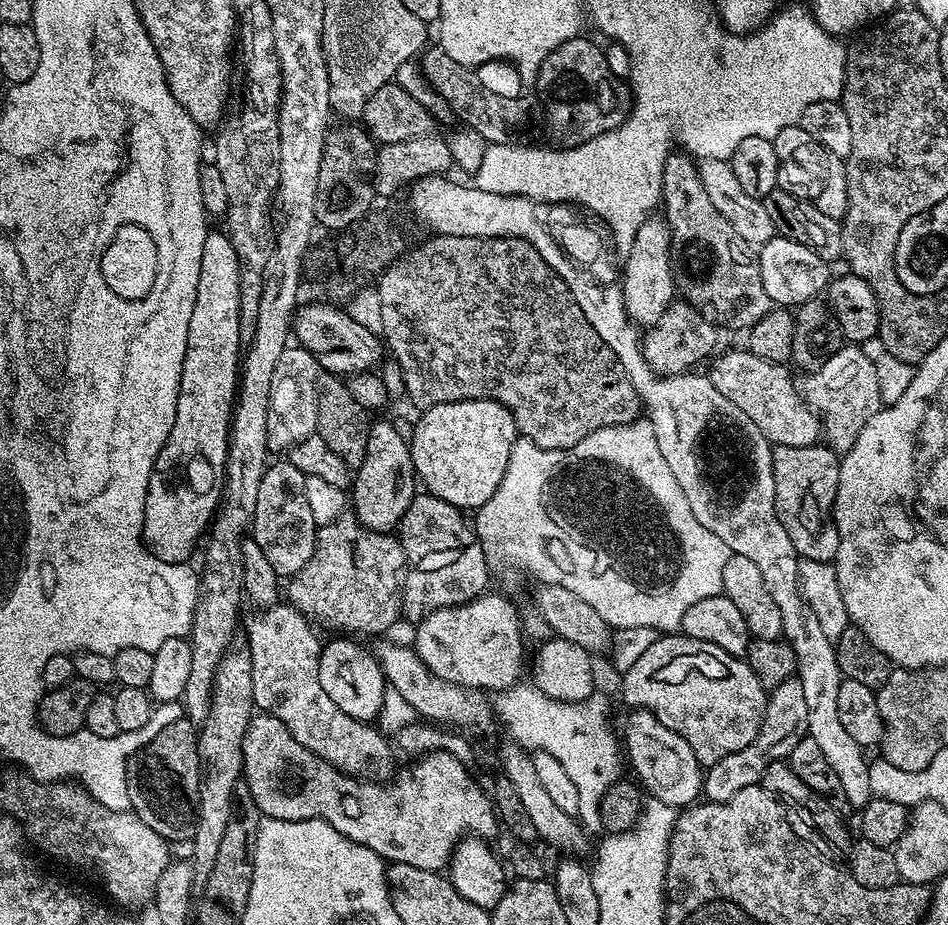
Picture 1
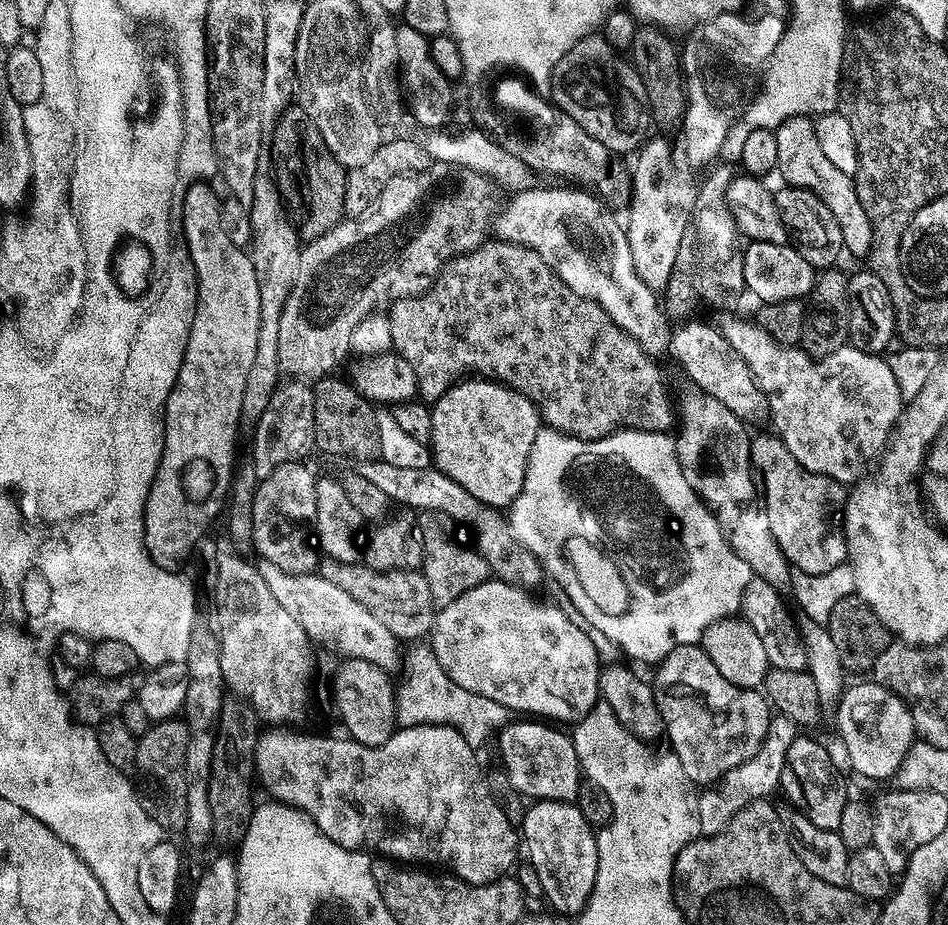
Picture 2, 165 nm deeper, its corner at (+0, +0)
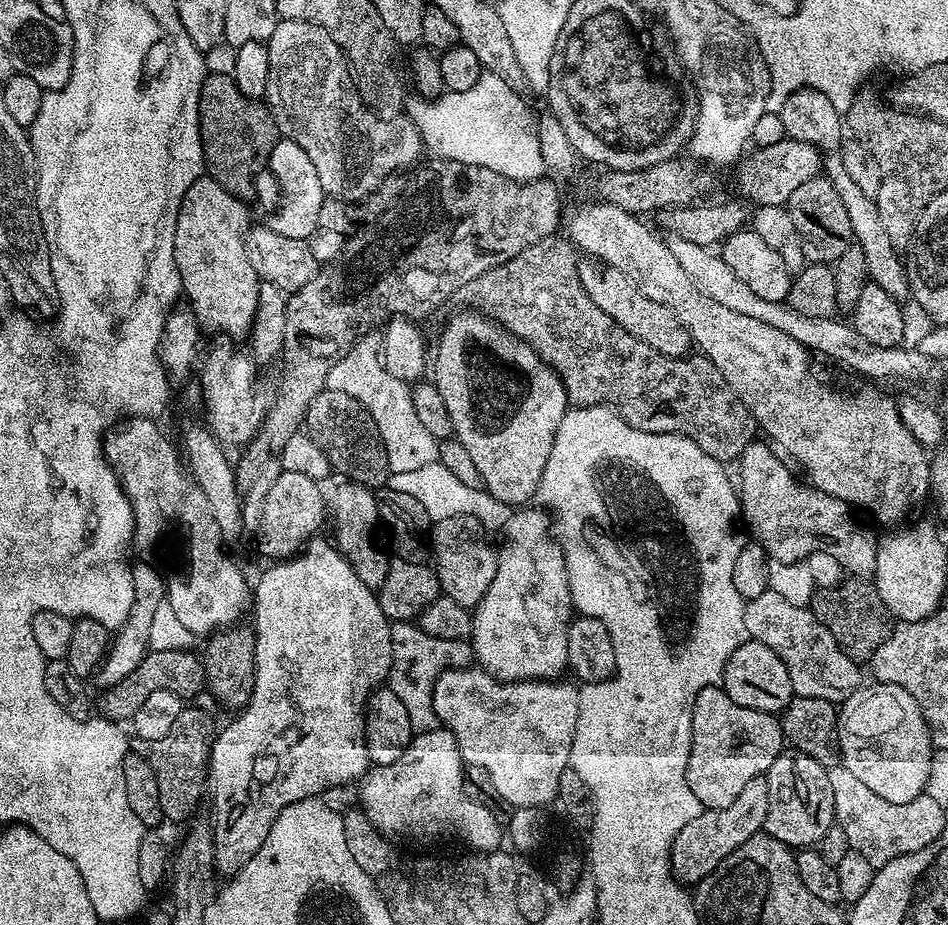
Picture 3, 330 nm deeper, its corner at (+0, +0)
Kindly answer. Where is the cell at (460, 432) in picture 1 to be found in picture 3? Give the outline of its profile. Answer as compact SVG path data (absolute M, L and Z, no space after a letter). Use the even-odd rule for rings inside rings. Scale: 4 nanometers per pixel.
M483 314L472 315L476 316L452 316L449 318L448 325L445 326L444 333L441 334L440 341L436 344L436 377L434 377L434 383L439 394L442 394L443 401L446 402L447 413L450 414L450 420L453 422L454 439L462 442L462 446L466 446L471 461L474 462L474 466L478 466L478 474L482 474L484 491L492 496L497 505L516 504L512 506L524 506L531 501L528 500L531 496L533 499L539 493L542 470L546 470L546 458L550 458L550 446L554 446L554 434L558 434L558 422L562 422L562 418L568 413L570 407L568 395L556 371L526 342L511 336L495 320L490 320Z

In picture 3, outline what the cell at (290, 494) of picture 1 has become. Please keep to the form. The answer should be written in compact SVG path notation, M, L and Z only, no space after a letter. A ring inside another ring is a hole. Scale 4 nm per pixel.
M281 471L279 478L274 482L270 492L266 495L263 503L260 526L256 544L264 556L269 556L269 561L279 562L288 560L303 549L309 540L317 535L320 523L326 520L326 496L320 493L321 485L317 481L306 478L306 474L294 474L293 472Z

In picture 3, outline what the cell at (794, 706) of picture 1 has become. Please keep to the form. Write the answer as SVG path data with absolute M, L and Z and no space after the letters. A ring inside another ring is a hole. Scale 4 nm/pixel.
M767 775L754 778L754 782L748 783L742 789L742 794L730 802L725 808L710 808L702 810L694 822L682 826L678 830L678 838L672 843L672 875L684 886L695 886L702 878L706 878L716 869L720 863L742 842L746 842L751 836L763 829L766 822L766 810L770 810L770 794L768 793Z

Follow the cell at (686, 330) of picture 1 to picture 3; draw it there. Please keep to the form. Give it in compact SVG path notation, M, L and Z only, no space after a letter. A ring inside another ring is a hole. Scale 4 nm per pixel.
M786 138L774 146L756 148L753 153L753 156L745 155L735 171L737 170L736 188L741 192L737 193L756 206L787 205L790 194L794 194L794 190L798 190L802 182L810 182L810 178L822 168L821 149L811 148L806 142L797 140Z

